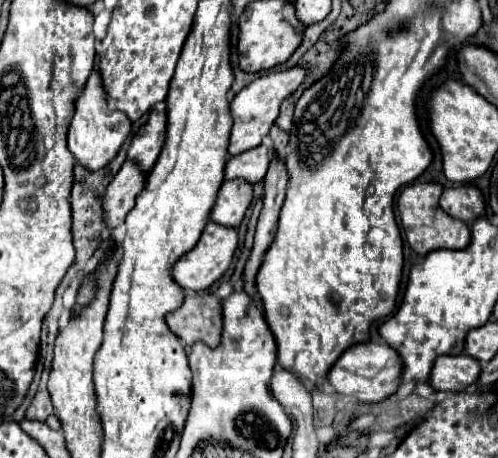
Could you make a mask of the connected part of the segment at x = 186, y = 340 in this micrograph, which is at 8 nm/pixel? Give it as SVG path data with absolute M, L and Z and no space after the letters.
M214 294L186 296L184 304L166 314L166 324L182 340L184 346L192 346L202 340L210 348L220 344L222 332L222 306Z

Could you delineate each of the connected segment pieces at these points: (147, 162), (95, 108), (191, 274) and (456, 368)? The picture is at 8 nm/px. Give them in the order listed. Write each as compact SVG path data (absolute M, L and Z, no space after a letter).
M152 110L150 120L146 122L146 126L138 130L128 148L128 160L132 160L144 174L152 170L154 162L160 156L166 138L164 130L166 130L166 114L158 114L156 110Z
M94 70L90 74L84 90L76 98L74 116L72 116L70 130L68 130L70 152L88 170L98 170L98 168L106 166L106 162L110 162L118 154L118 150L124 144L124 140L128 138L130 130L132 130L132 122L128 120L128 116L122 110L112 110L108 106L106 92L102 88L102 76L98 70Z
M208 222L198 244L172 266L172 280L178 282L178 286L182 286L184 290L200 292L200 290L210 288L228 270L234 258L236 246L238 246L236 230L222 230L222 226L214 226L212 222Z
M468 354L458 356L440 356L434 362L432 374L430 374L430 386L434 390L454 390L472 386L478 380L480 364L470 358Z

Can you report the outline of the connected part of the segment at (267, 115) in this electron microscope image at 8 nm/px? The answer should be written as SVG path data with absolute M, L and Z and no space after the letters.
M294 66L290 70L270 72L270 74L264 74L264 76L256 78L254 82L250 82L246 88L242 88L236 94L236 98L230 104L230 114L234 118L230 146L228 146L228 154L230 156L236 156L240 152L246 152L246 150L256 148L256 146L262 144L264 136L268 136L272 124L278 118L280 104L298 90L298 86L304 82L306 74L308 74L308 68L306 66Z

